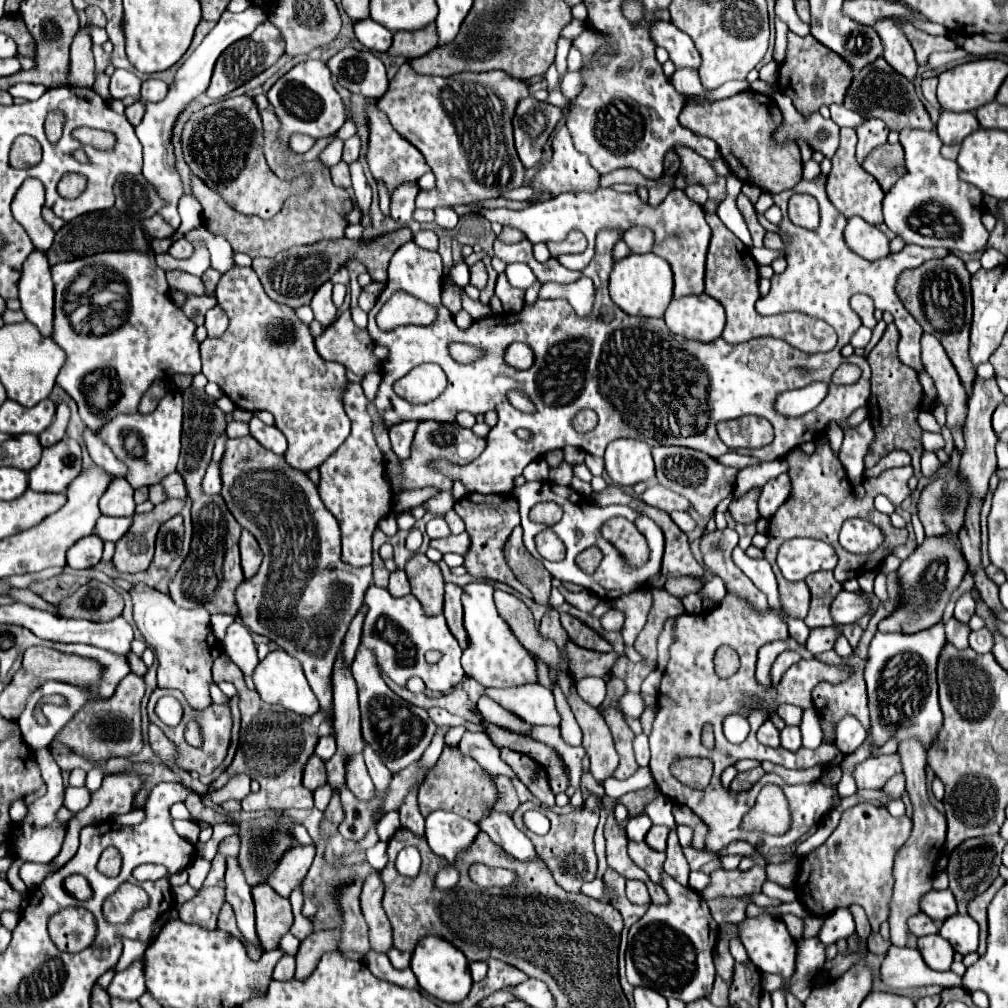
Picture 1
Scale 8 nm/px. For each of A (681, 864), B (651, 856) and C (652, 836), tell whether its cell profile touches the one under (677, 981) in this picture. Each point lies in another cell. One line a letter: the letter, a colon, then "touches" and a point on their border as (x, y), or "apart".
A: touches (674, 878)
B: touches (660, 875)
C: apart

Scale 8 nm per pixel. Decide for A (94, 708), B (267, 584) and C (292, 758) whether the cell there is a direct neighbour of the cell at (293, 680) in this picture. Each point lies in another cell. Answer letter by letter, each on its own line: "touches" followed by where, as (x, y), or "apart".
A: apart
B: touches (303, 673)
C: touches (284, 707)

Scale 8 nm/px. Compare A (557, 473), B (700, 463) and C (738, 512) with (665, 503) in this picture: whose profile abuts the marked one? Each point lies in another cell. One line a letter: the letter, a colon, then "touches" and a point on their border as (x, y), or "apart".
A: apart
B: touches (674, 491)
C: apart

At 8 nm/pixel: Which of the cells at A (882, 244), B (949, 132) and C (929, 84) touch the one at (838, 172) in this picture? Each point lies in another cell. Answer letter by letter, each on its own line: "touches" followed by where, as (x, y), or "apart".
A: touches (863, 219)
B: apart
C: apart

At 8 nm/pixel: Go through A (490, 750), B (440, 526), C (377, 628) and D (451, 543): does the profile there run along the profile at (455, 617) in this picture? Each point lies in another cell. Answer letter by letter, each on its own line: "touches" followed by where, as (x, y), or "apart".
A: apart
B: apart
C: touches (450, 631)
D: apart

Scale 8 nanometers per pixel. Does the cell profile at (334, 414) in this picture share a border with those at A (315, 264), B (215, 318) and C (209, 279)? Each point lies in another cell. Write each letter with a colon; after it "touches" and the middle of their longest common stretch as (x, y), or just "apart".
A: touches (266, 292)
B: touches (227, 325)
C: touches (218, 283)

